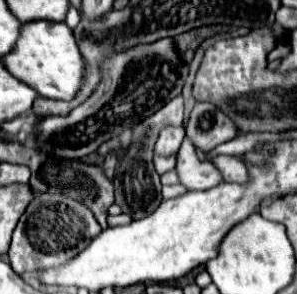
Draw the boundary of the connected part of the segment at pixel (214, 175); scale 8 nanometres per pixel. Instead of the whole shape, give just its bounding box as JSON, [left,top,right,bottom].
[175,138,223,190]

